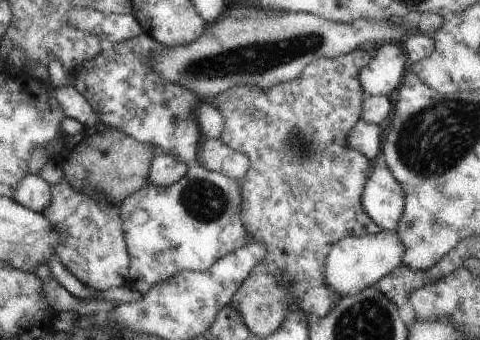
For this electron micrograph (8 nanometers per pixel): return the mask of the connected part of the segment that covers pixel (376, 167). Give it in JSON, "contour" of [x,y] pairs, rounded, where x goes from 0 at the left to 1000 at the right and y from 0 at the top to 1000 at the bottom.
{"contour":[[[790,447],[777,468],[775,500],[760,535],[752,603],[777,656],[796,676],[823,679],[840,632],[842,597],[835,541],[819,521]]]}

